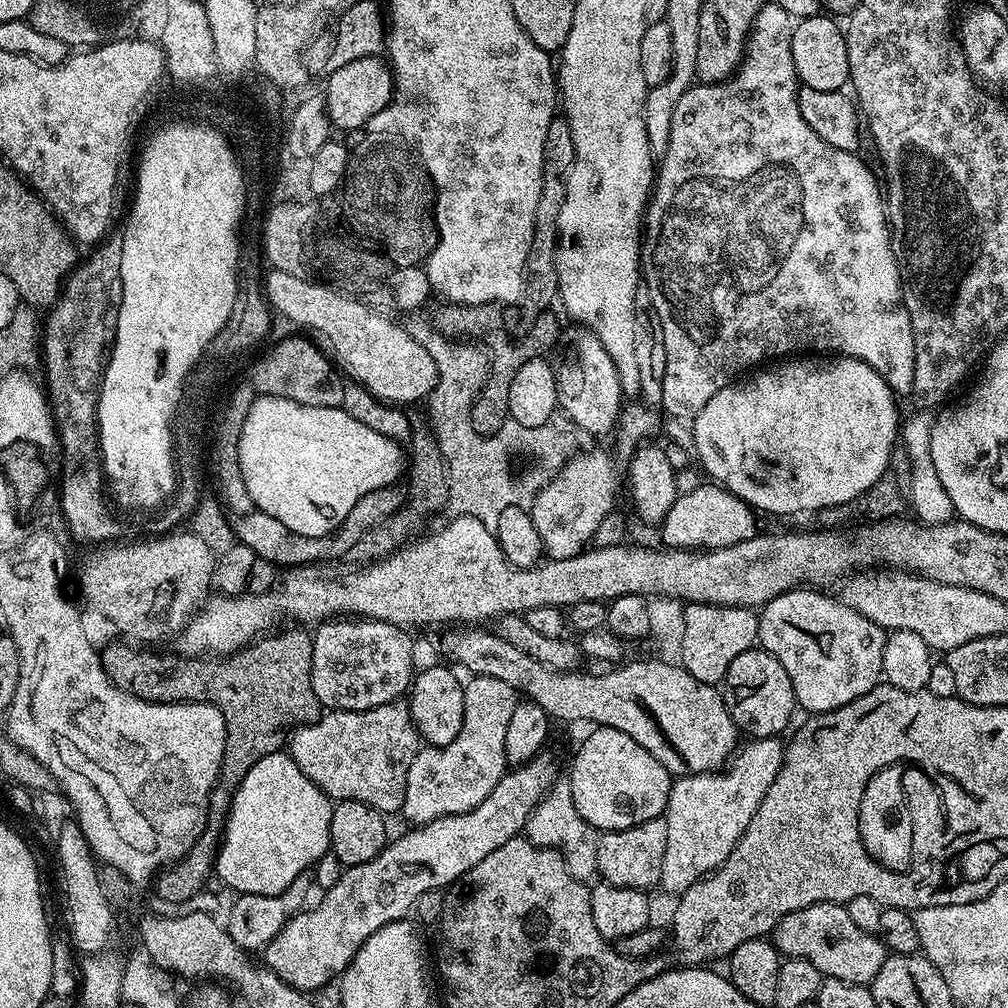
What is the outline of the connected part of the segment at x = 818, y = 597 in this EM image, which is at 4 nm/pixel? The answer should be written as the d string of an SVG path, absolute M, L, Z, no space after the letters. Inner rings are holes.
M811 587L794 588L791 592L784 592L781 596L775 596L769 604L763 605L759 609L760 617L760 635L758 637L759 647L764 651L774 654L774 658L778 658L778 662L782 662L782 670L786 670L786 674L790 674L790 682L794 686L794 694L796 695L797 705L801 709L805 708L805 713L815 714L818 712L829 712L835 708L846 706L846 702L854 702L854 698L865 696L871 688L875 688L881 683L883 673L883 648L886 637L885 629L879 628L877 624L870 618L866 618L859 610L853 608L851 604L845 604L843 599L827 596L827 591L813 590Z

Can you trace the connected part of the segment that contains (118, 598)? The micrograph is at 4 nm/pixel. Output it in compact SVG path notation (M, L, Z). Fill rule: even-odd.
M173 530L167 534L161 535L158 539L161 540L136 540L133 544L120 544L121 542L109 542L107 544L99 545L95 549L96 552L84 565L80 568L80 592L84 595L84 600L93 608L96 612L101 612L114 627L120 632L125 632L128 637L133 641L136 640L160 640L163 636L175 637L179 633L180 629L192 619L194 613L203 605L204 601L209 599L210 591L213 587L214 581L212 578L212 571L216 569L216 556L210 550L209 546L206 546L205 542L202 542L202 538L198 538L191 530Z

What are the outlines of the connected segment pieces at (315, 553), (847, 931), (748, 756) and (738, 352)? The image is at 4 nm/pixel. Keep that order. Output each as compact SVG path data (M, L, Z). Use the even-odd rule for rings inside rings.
M393 486L390 488L379 488L370 494L366 494L362 498L358 498L358 502L354 502L354 510L350 510L350 514L343 522L342 530L337 531L331 536L303 536L302 534L294 534L290 530L286 530L286 526L282 522L278 522L278 518L270 518L270 514L253 510L237 515L231 521L232 529L235 532L235 539L239 543L250 546L250 550L254 550L257 561L268 564L277 564L278 567L284 568L283 570L300 570L305 566L312 566L308 564L320 564L323 560L336 560L339 556L344 556L348 551L355 549L361 541L369 534L384 526L388 520L393 519L397 515L396 512L404 504L404 496L399 492L399 487Z
M811 904L797 912L786 914L776 923L774 943L779 950L781 957L794 960L808 960L810 966L814 966L821 977L829 980L845 980L847 984L871 985L872 979L882 970L882 962L890 954L888 949L875 932L862 930L862 926L856 925L847 907L843 904Z
M752 738L747 742L749 744L745 748L743 745L723 770L697 772L673 779L672 789L668 795L668 806L664 809L662 817L666 822L666 858L662 858L659 883L661 889L665 888L668 892L679 894L694 886L694 882L698 882L708 873L716 871L726 862L738 838L742 838L762 798L766 798L766 790L770 790L778 770L784 764L785 745L779 744L781 741L776 738Z
M774 2L764 3L748 34L748 44L744 47L744 58L739 68L726 80L720 80L717 84L696 82L686 90L686 94L682 94L674 110L674 122L670 122L670 142L666 146L666 154L658 160L658 173L646 209L646 259L642 264L642 276L650 290L654 310L658 310L666 346L662 408L676 420L691 421L706 406L706 402L718 394L718 390L743 377L749 370L773 358L807 353L804 352L807 348L812 354L852 356L874 369L893 392L908 394L912 391L914 334L910 326L910 314L904 305L900 265L896 263L886 200L881 185L880 188L876 185L875 174L859 160L861 157L857 153L838 150L830 146L830 142L822 142L822 138L818 138L818 134L806 126L806 118L802 118L802 110L798 110L796 97L798 81L794 70L794 54L790 50L793 27L794 17L782 10L782 6Z

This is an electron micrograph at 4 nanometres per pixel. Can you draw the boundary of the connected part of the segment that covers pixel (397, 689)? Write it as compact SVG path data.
M332 618L311 633L310 682L321 709L361 712L401 699L414 679L412 640L398 624L367 618Z

